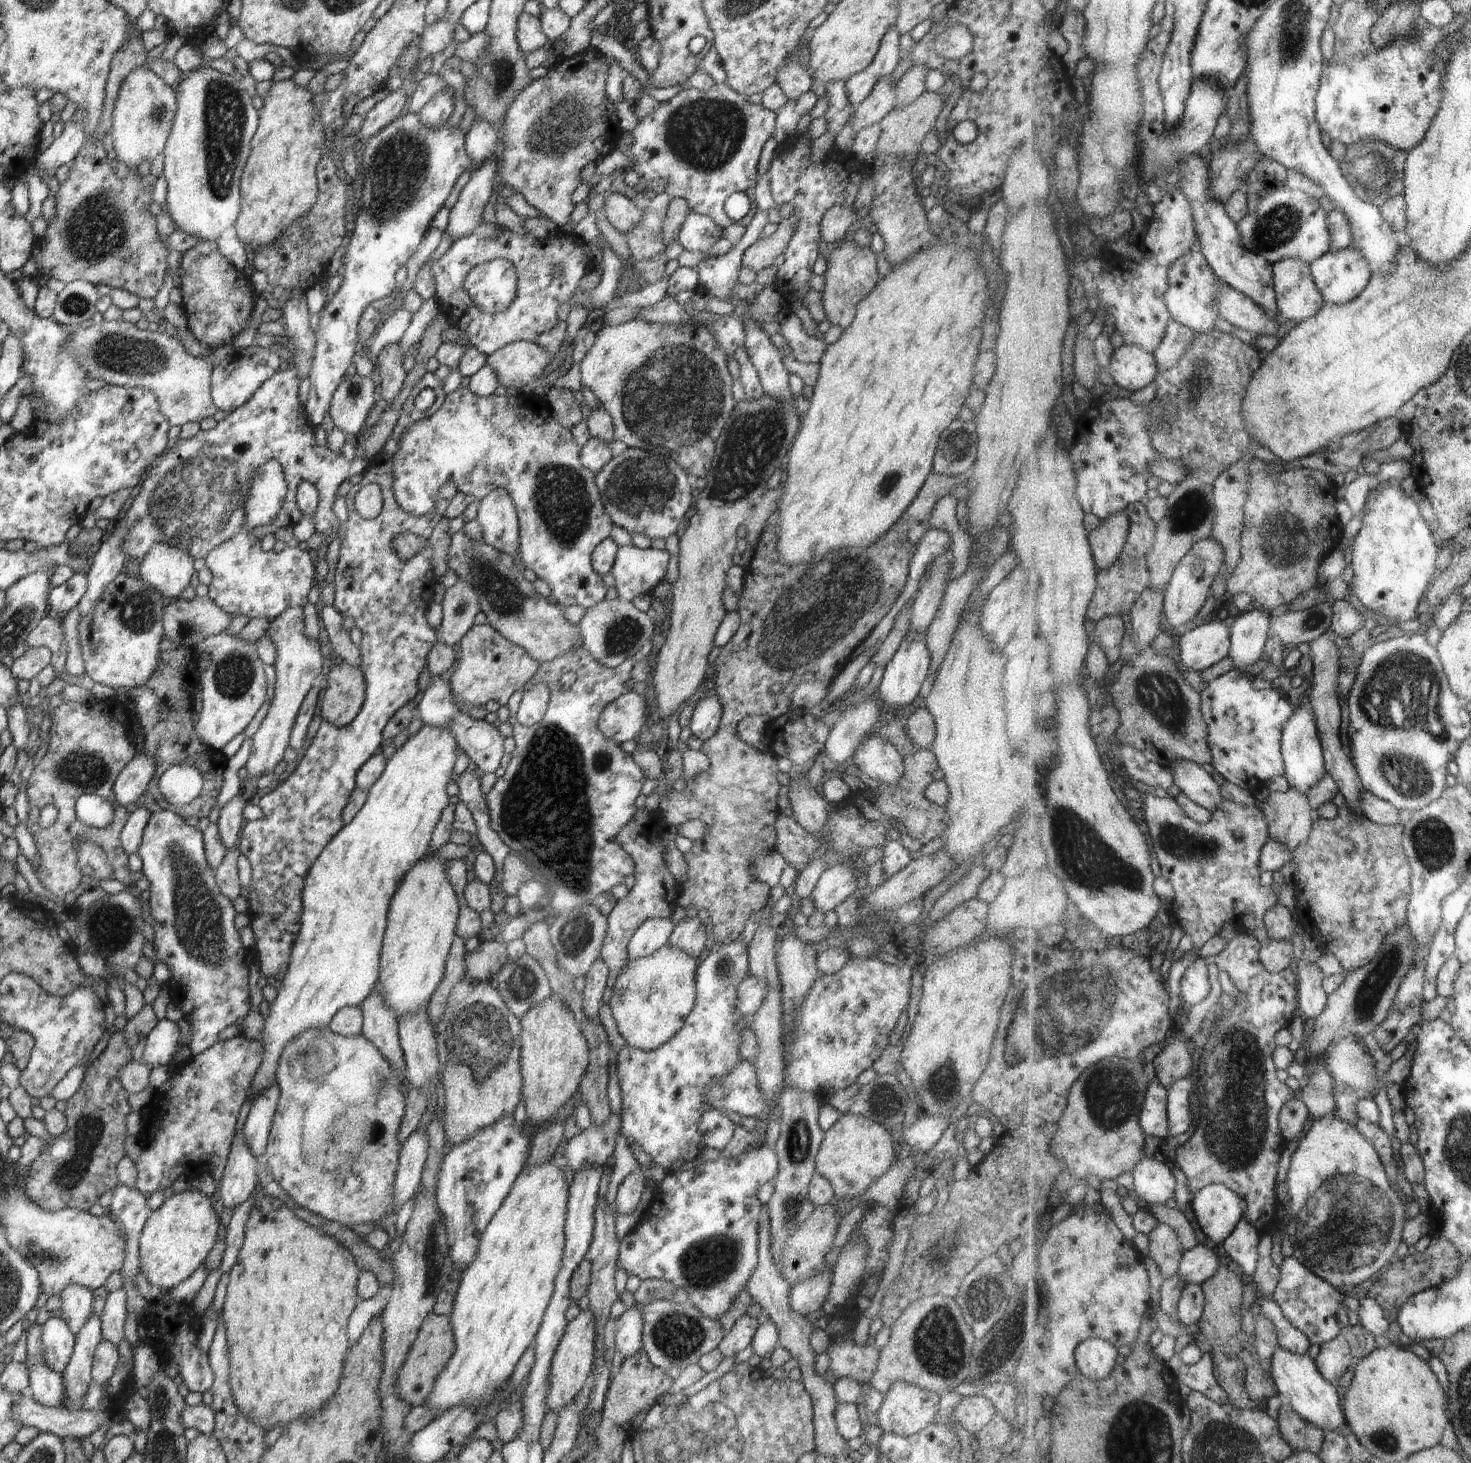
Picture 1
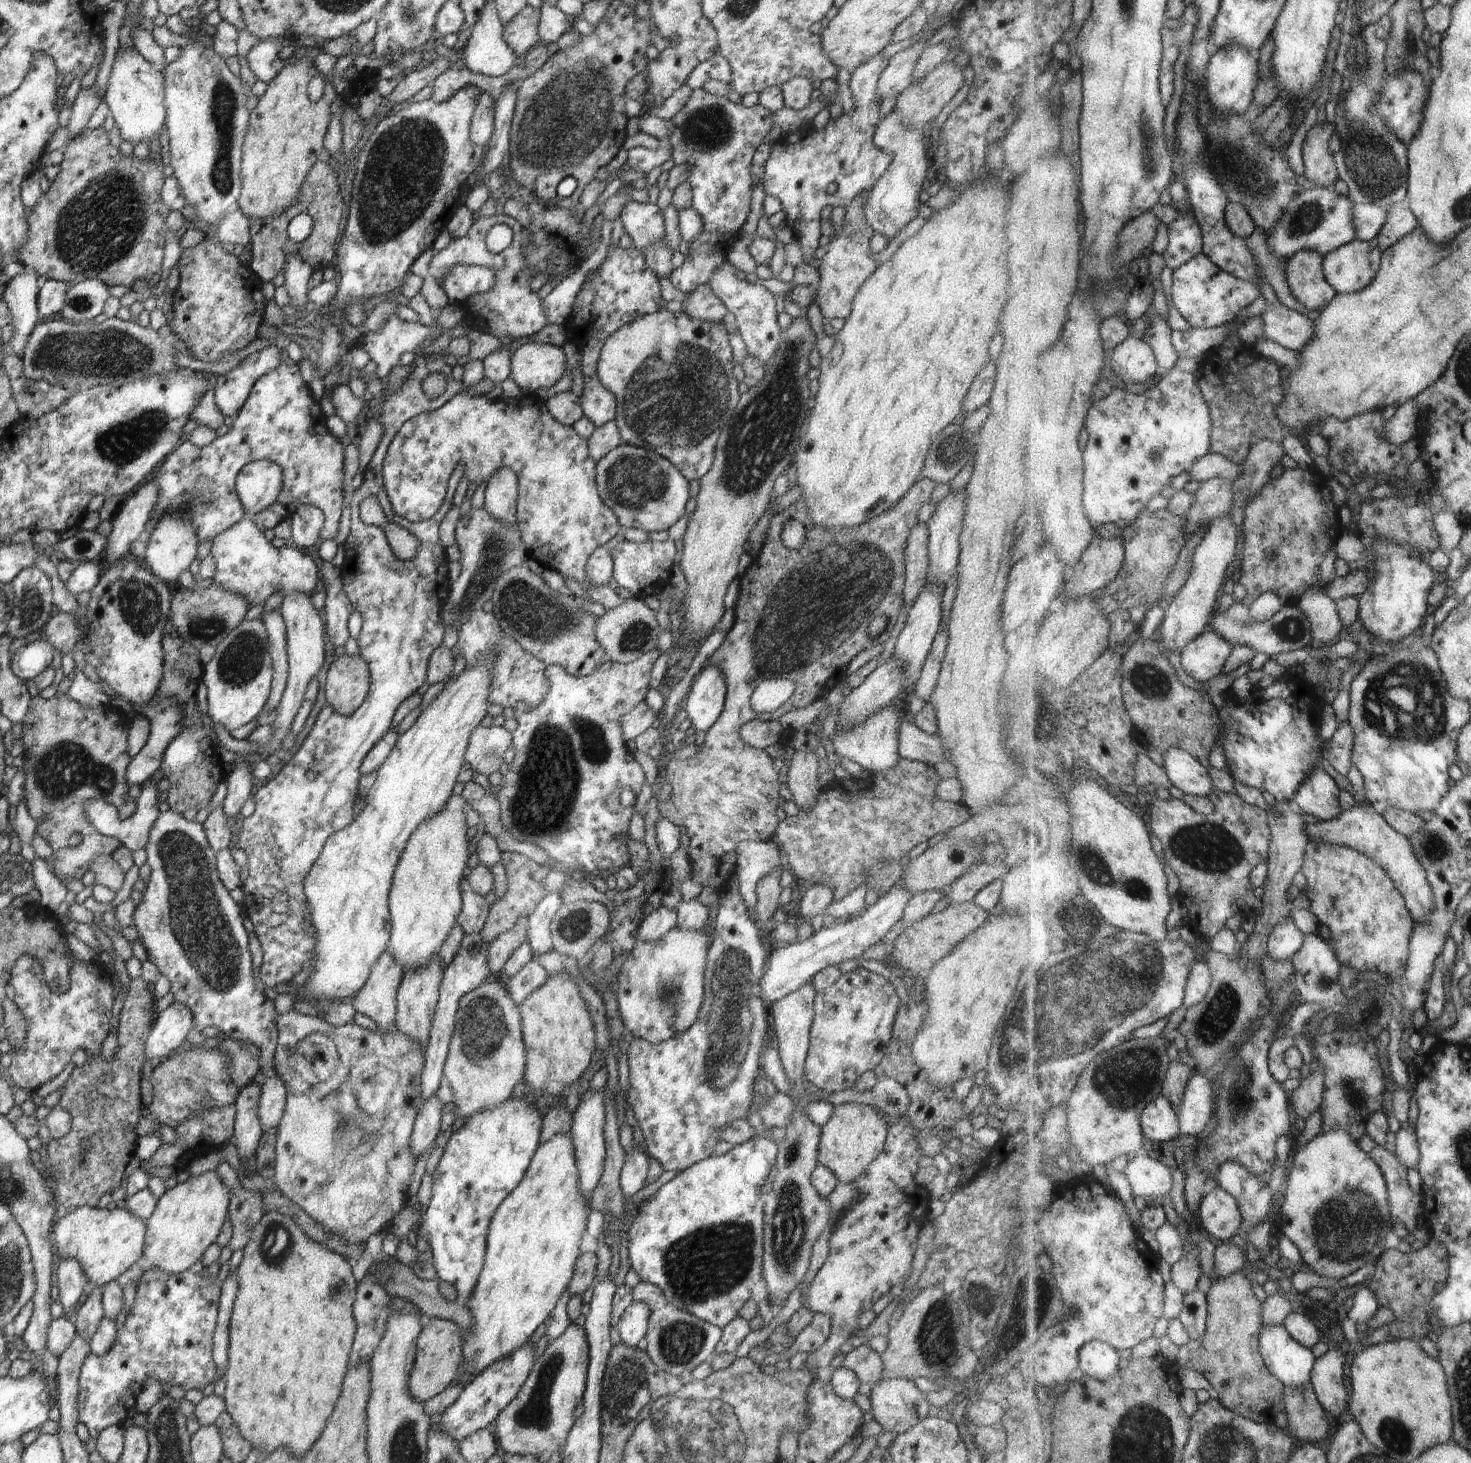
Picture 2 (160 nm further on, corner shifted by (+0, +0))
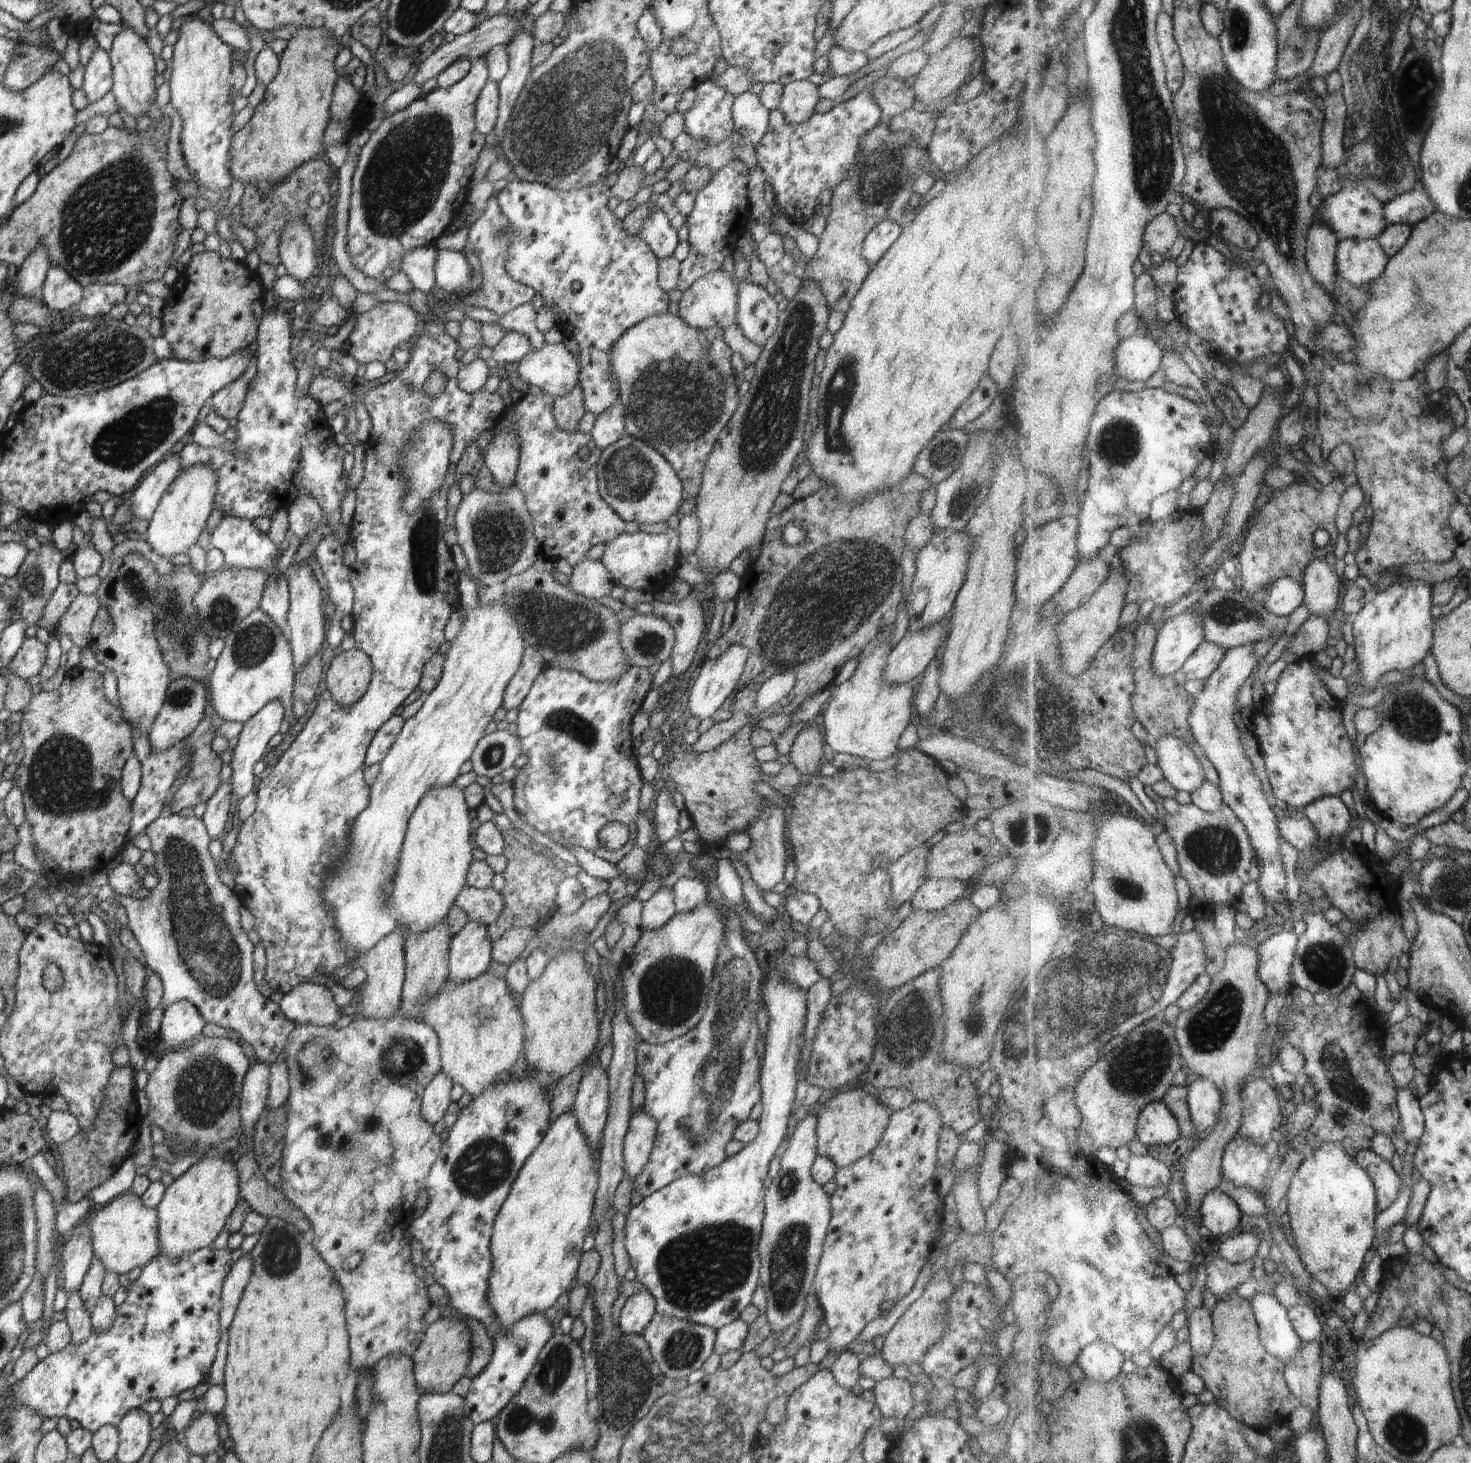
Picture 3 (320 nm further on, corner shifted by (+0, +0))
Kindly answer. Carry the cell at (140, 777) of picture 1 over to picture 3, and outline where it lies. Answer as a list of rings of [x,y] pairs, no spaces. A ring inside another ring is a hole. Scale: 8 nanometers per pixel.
[[[176,678],[168,686],[166,698],[160,712],[156,714],[156,720],[152,722],[152,728],[148,732],[147,738],[150,742],[150,748],[154,752],[164,752],[174,748],[176,744],[184,741],[194,730],[196,726],[206,717],[208,711],[208,691],[204,689],[203,684],[192,678]]]

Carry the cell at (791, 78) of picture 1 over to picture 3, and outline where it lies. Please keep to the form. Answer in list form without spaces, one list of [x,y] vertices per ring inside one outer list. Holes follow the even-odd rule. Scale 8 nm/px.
[[[804,79],[783,87],[779,110],[786,123],[803,124],[813,116],[820,100],[818,87]]]

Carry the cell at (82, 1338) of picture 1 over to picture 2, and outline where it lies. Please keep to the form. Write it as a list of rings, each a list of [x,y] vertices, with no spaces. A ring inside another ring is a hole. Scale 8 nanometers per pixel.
[[[89,1285],[90,1294],[84,1304],[81,1304],[80,1310],[76,1313],[73,1324],[78,1333],[84,1340],[92,1340],[92,1336],[98,1330],[98,1324],[104,1318],[103,1308],[101,1304],[101,1289],[99,1286]]]

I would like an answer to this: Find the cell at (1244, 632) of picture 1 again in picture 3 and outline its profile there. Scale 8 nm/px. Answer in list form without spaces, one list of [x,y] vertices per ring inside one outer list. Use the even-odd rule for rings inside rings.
[[[1292,576],[1280,578],[1270,590],[1265,608],[1274,611],[1280,617],[1288,617],[1290,614],[1294,614],[1298,608],[1304,607],[1305,597],[1305,584],[1298,582]]]

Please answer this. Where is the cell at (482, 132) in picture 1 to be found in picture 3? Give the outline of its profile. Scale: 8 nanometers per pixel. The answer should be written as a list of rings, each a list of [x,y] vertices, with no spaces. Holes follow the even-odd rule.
[[[489,80],[484,88],[481,88],[475,108],[475,121],[477,131],[490,138],[495,124],[497,123],[499,111],[499,86],[497,82]]]

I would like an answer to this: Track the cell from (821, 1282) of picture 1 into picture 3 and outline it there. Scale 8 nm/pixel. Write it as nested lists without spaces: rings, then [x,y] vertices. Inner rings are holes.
[[[915,1099],[910,1106],[890,1114],[888,1126],[874,1150],[856,1162],[836,1169],[836,1190],[830,1196],[832,1218],[813,1278],[814,1293],[830,1328],[829,1337],[825,1340],[829,1351],[846,1350],[866,1325],[882,1314],[882,1302],[892,1300],[896,1303],[904,1298],[927,1262],[935,1242],[934,1234],[941,1230],[943,1222],[944,1199],[938,1192],[938,1178],[934,1173],[939,1165],[936,1150],[942,1127],[940,1113],[929,1102]]]

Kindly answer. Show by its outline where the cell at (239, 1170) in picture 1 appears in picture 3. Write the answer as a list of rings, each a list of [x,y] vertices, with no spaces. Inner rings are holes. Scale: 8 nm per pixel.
[[[253,1059],[243,1081],[239,1104],[243,1132],[248,1138],[254,1136],[256,1121],[268,1106],[269,1081],[269,1066]]]

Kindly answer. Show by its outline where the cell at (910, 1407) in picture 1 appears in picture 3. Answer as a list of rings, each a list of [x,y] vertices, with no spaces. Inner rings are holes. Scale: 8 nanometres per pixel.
[[[892,1376],[875,1384],[873,1400],[884,1417],[896,1416],[902,1422],[918,1402],[907,1379]]]

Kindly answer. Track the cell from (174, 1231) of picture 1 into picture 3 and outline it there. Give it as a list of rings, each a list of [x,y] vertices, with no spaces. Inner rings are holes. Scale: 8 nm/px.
[[[217,1152],[204,1155],[165,1188],[164,1196],[156,1208],[160,1253],[181,1257],[210,1247],[225,1228],[240,1198],[239,1174],[234,1162],[226,1160],[224,1155]]]

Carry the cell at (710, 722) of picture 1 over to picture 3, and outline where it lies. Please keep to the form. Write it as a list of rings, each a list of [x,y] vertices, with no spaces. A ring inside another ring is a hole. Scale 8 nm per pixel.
[[[741,644],[730,645],[718,658],[706,661],[696,678],[687,704],[688,710],[701,720],[712,717],[734,692],[742,676],[748,649]]]

